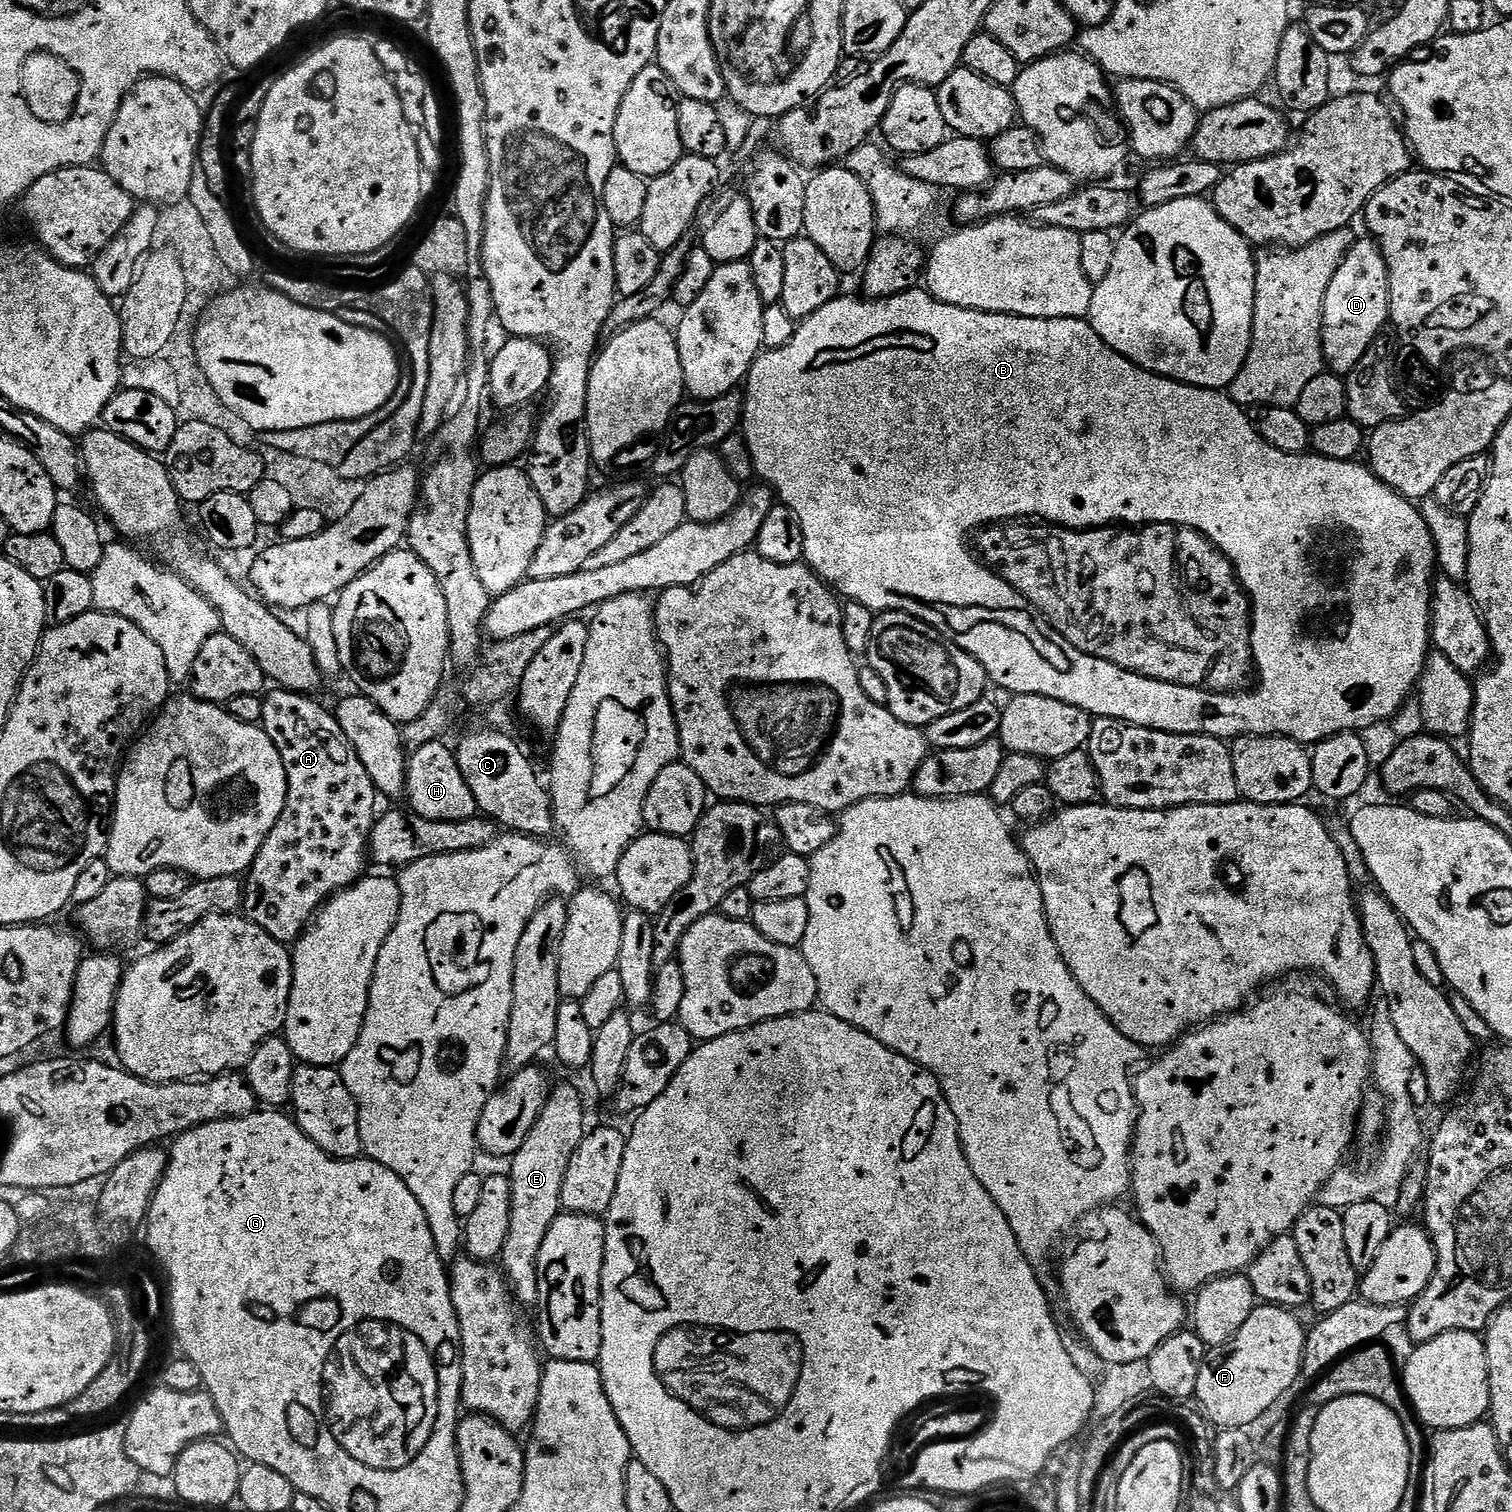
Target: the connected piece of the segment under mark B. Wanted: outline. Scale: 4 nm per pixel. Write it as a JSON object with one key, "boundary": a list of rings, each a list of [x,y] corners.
{"boundary":[[[909,290],[909,291],[907,291],[907,292],[903,292],[903,293],[902,293],[902,294],[898,294],[898,295],[897,295],[897,296],[888,296],[888,297],[886,297],[886,298],[885,298],[885,299],[884,299],[884,300],[873,300],[873,299],[871,299],[871,298],[859,298],[859,299],[860,299],[860,300],[855,300],[855,298],[854,298],[854,297],[852,297],[852,296],[847,296],[847,294],[841,294],[841,295],[839,295],[839,296],[837,296],[837,297],[836,297],[836,299],[834,299],[834,300],[831,300],[831,301],[830,301],[830,302],[826,302],[826,306],[822,306],[822,310],[814,310],[814,314],[810,314],[810,315],[809,315],[809,316],[808,316],[808,317],[807,317],[807,318],[806,318],[806,319],[804,319],[804,320],[802,320],[802,321],[799,321],[799,323],[797,323],[797,324],[796,324],[796,325],[795,325],[795,328],[796,328],[796,333],[794,333],[794,334],[793,334],[793,336],[792,336],[792,337],[790,337],[790,338],[789,338],[789,340],[788,340],[788,341],[786,341],[786,342],[785,342],[785,344],[784,344],[784,345],[782,345],[782,346],[781,346],[781,348],[772,348],[772,349],[770,349],[770,350],[769,350],[769,352],[768,352],[768,349],[767,349],[767,350],[764,350],[764,351],[761,351],[761,353],[760,353],[760,355],[759,355],[759,356],[757,356],[757,358],[756,358],[756,360],[755,360],[755,362],[754,362],[754,363],[753,363],[753,364],[752,364],[752,368],[751,368],[751,369],[750,369],[750,370],[749,370],[749,372],[748,372],[748,375],[747,375],[747,377],[746,377],[746,383],[745,383],[745,384],[744,384],[744,385],[743,385],[743,388],[742,388],[742,391],[743,391],[743,394],[744,394],[744,418],[743,418],[743,421],[742,421],[742,435],[743,435],[743,437],[744,437],[744,441],[745,441],[745,442],[746,442],[746,446],[747,446],[747,447],[748,447],[748,449],[749,449],[749,450],[750,450],[750,458],[751,458],[751,459],[752,459],[752,461],[753,461],[753,462],[754,462],[754,466],[755,466],[755,467],[756,467],[756,471],[755,471],[755,475],[756,475],[756,476],[757,476],[757,477],[759,477],[759,476],[761,476],[761,478],[762,478],[762,479],[764,479],[764,480],[761,480],[761,481],[763,481],[763,483],[764,483],[764,484],[765,484],[765,485],[767,485],[767,487],[769,487],[769,488],[771,488],[771,489],[772,489],[772,491],[773,491],[773,493],[775,493],[775,495],[776,495],[776,496],[777,496],[777,497],[778,497],[778,500],[779,500],[779,503],[780,503],[780,504],[781,504],[781,505],[783,505],[783,507],[785,507],[785,508],[789,508],[789,510],[791,510],[791,511],[792,511],[792,513],[793,513],[793,514],[794,514],[794,518],[798,518],[798,526],[802,526],[802,542],[803,542],[803,543],[804,543],[804,559],[803,559],[803,563],[805,563],[805,564],[807,564],[807,565],[808,565],[808,567],[809,567],[809,568],[811,568],[811,569],[812,569],[812,571],[813,571],[813,572],[815,572],[815,573],[816,573],[816,575],[817,575],[817,576],[819,576],[819,577],[820,577],[820,579],[821,579],[821,580],[823,580],[823,581],[824,581],[824,583],[825,583],[825,584],[827,584],[827,585],[829,585],[829,586],[831,586],[831,587],[832,587],[832,588],[833,588],[833,589],[835,589],[835,591],[836,591],[836,592],[837,592],[837,593],[839,593],[839,595],[840,595],[840,596],[841,596],[841,597],[843,597],[843,599],[844,599],[844,600],[845,600],[845,601],[849,601],[849,600],[853,600],[853,601],[854,601],[854,602],[858,602],[858,603],[859,603],[859,604],[861,604],[861,605],[862,605],[862,606],[866,606],[866,607],[867,607],[867,608],[869,608],[869,609],[870,609],[870,610],[871,610],[871,612],[872,612],[872,613],[873,613],[873,614],[879,614],[879,613],[882,613],[882,612],[905,612],[905,613],[906,613],[906,614],[910,614],[910,615],[911,615],[911,616],[913,616],[913,617],[914,617],[914,618],[918,618],[918,619],[919,619],[919,620],[921,620],[921,621],[922,621],[922,622],[926,622],[926,623],[927,623],[927,624],[928,624],[928,625],[930,625],[930,627],[932,627],[932,628],[937,628],[937,629],[938,629],[938,631],[940,631],[940,633],[942,633],[942,635],[943,635],[943,636],[945,636],[945,638],[947,638],[947,640],[951,640],[951,641],[952,641],[952,643],[954,643],[954,644],[956,644],[956,645],[958,645],[958,646],[959,646],[959,648],[961,648],[961,650],[963,650],[963,652],[965,652],[965,653],[966,653],[966,654],[970,654],[970,655],[971,655],[971,656],[973,656],[973,657],[974,657],[974,658],[975,658],[975,660],[976,660],[976,661],[978,661],[978,663],[980,663],[980,665],[982,665],[982,666],[983,666],[983,667],[984,667],[984,672],[985,672],[985,673],[986,673],[986,674],[987,674],[987,675],[988,675],[988,678],[989,678],[989,681],[991,681],[991,683],[992,683],[992,684],[993,684],[993,685],[995,685],[995,686],[998,686],[998,687],[1005,687],[1005,688],[1006,688],[1006,690],[1010,690],[1010,691],[1011,691],[1011,692],[1013,692],[1013,693],[1015,693],[1015,695],[1018,695],[1018,696],[1025,696],[1025,695],[1026,695],[1026,694],[1038,694],[1038,695],[1039,695],[1039,696],[1045,696],[1045,697],[1046,697],[1046,698],[1058,698],[1058,702],[1066,702],[1066,703],[1067,703],[1067,704],[1069,704],[1069,705],[1070,705],[1070,706],[1078,706],[1078,707],[1079,707],[1079,708],[1081,708],[1081,709],[1082,709],[1082,710],[1086,710],[1086,711],[1087,711],[1087,712],[1089,712],[1089,714],[1090,714],[1090,715],[1091,715],[1091,716],[1093,716],[1093,718],[1099,718],[1099,717],[1102,717],[1102,716],[1105,716],[1105,717],[1106,717],[1106,718],[1110,718],[1110,719],[1111,719],[1111,720],[1124,720],[1124,721],[1125,721],[1125,722],[1127,722],[1127,724],[1137,724],[1137,725],[1138,725],[1138,727],[1139,727],[1139,728],[1153,728],[1153,729],[1154,729],[1154,730],[1158,730],[1158,731],[1159,731],[1159,732],[1177,732],[1177,733],[1178,733],[1178,734],[1182,734],[1182,735],[1183,735],[1183,736],[1216,736],[1216,737],[1218,737],[1218,738],[1219,738],[1219,740],[1222,740],[1222,741],[1225,741],[1225,742],[1231,742],[1231,741],[1233,741],[1233,740],[1235,740],[1235,739],[1236,739],[1236,737],[1238,737],[1238,736],[1288,736],[1288,737],[1290,737],[1290,738],[1291,738],[1291,739],[1292,739],[1292,740],[1299,740],[1299,741],[1300,741],[1300,743],[1301,743],[1301,744],[1303,744],[1303,745],[1305,745],[1305,746],[1315,746],[1315,745],[1317,745],[1317,744],[1319,744],[1319,743],[1320,743],[1320,741],[1322,741],[1322,740],[1326,740],[1326,739],[1328,739],[1328,737],[1329,737],[1329,736],[1337,736],[1337,735],[1338,735],[1338,733],[1339,733],[1339,732],[1355,732],[1355,733],[1357,733],[1357,734],[1359,734],[1359,733],[1360,733],[1360,732],[1361,732],[1361,731],[1363,731],[1363,729],[1364,729],[1364,728],[1366,728],[1366,727],[1368,727],[1368,726],[1373,726],[1373,725],[1374,725],[1374,723],[1382,723],[1382,722],[1384,722],[1384,721],[1387,721],[1387,722],[1388,722],[1388,721],[1391,721],[1391,720],[1392,720],[1392,719],[1393,719],[1393,717],[1394,717],[1394,716],[1395,716],[1395,715],[1396,715],[1396,713],[1397,713],[1397,712],[1398,712],[1398,711],[1399,711],[1399,709],[1400,709],[1400,708],[1401,708],[1401,707],[1403,707],[1403,705],[1404,705],[1404,704],[1405,704],[1405,703],[1406,703],[1406,701],[1407,701],[1407,700],[1408,700],[1408,699],[1409,699],[1409,697],[1411,697],[1411,696],[1412,696],[1412,695],[1413,695],[1413,692],[1414,692],[1414,689],[1415,689],[1415,688],[1416,688],[1416,687],[1417,687],[1417,685],[1419,685],[1419,683],[1420,683],[1420,675],[1421,675],[1421,674],[1423,674],[1423,673],[1424,673],[1424,672],[1425,672],[1425,670],[1426,670],[1426,665],[1427,665],[1427,664],[1424,664],[1424,663],[1426,663],[1426,662],[1427,662],[1427,660],[1428,660],[1428,652],[1429,652],[1429,653],[1430,653],[1430,629],[1431,629],[1431,627],[1432,627],[1432,586],[1433,586],[1433,583],[1434,583],[1434,577],[1435,577],[1435,576],[1436,576],[1436,575],[1437,575],[1437,572],[1438,572],[1438,569],[1437,569],[1437,566],[1436,566],[1436,551],[1435,551],[1435,550],[1434,550],[1434,538],[1430,538],[1430,530],[1429,530],[1429,529],[1428,529],[1428,527],[1427,527],[1427,526],[1426,526],[1426,522],[1425,522],[1425,521],[1424,521],[1424,519],[1423,519],[1423,518],[1422,518],[1422,514],[1421,514],[1421,513],[1420,513],[1420,510],[1419,510],[1419,507],[1417,507],[1417,505],[1416,505],[1416,504],[1415,504],[1415,503],[1413,503],[1413,501],[1411,501],[1411,500],[1407,500],[1407,498],[1406,498],[1406,497],[1405,497],[1405,496],[1403,496],[1403,495],[1402,495],[1402,494],[1398,494],[1398,493],[1397,493],[1397,492],[1395,492],[1395,490],[1393,490],[1393,488],[1391,488],[1391,487],[1390,487],[1390,486],[1386,486],[1386,482],[1382,482],[1382,481],[1381,481],[1381,480],[1379,480],[1379,478],[1378,478],[1378,477],[1376,477],[1376,473],[1375,473],[1375,472],[1373,472],[1373,471],[1372,471],[1372,469],[1371,469],[1371,467],[1369,467],[1369,465],[1368,465],[1368,464],[1367,464],[1367,463],[1364,463],[1364,462],[1357,462],[1357,461],[1356,461],[1356,460],[1335,460],[1335,459],[1334,459],[1334,458],[1326,458],[1326,457],[1325,457],[1325,456],[1317,456],[1317,455],[1315,455],[1315,454],[1286,454],[1286,453],[1285,453],[1285,452],[1283,452],[1283,451],[1282,451],[1282,450],[1278,450],[1278,449],[1277,449],[1277,448],[1271,448],[1271,447],[1270,447],[1270,445],[1268,445],[1268,444],[1267,444],[1267,442],[1266,442],[1266,441],[1265,441],[1265,440],[1264,440],[1264,439],[1263,439],[1263,438],[1261,438],[1261,436],[1259,436],[1259,434],[1258,434],[1258,433],[1257,433],[1257,432],[1256,432],[1256,431],[1255,431],[1255,430],[1254,430],[1254,426],[1253,426],[1253,425],[1252,425],[1252,422],[1251,422],[1251,419],[1250,419],[1250,416],[1249,416],[1249,413],[1248,413],[1248,412],[1247,412],[1247,411],[1245,411],[1245,409],[1244,409],[1244,408],[1243,408],[1243,407],[1241,407],[1241,405],[1239,405],[1239,404],[1235,404],[1235,403],[1234,403],[1234,402],[1233,402],[1233,401],[1232,401],[1232,397],[1231,397],[1231,395],[1228,395],[1228,394],[1225,394],[1225,393],[1224,393],[1224,392],[1223,392],[1223,391],[1220,391],[1220,390],[1217,390],[1217,389],[1214,389],[1214,388],[1195,388],[1195,387],[1194,387],[1194,386],[1190,386],[1190,385],[1189,385],[1189,384],[1179,384],[1179,383],[1178,383],[1178,382],[1177,382],[1177,381],[1176,381],[1176,380],[1171,380],[1171,379],[1170,379],[1170,378],[1166,378],[1166,377],[1165,377],[1165,376],[1156,376],[1156,375],[1155,375],[1155,374],[1153,374],[1153,373],[1152,373],[1152,372],[1147,372],[1147,370],[1145,370],[1145,369],[1144,369],[1144,368],[1140,368],[1140,367],[1139,367],[1139,366],[1137,366],[1137,365],[1136,365],[1136,364],[1131,364],[1131,363],[1130,363],[1130,362],[1129,362],[1129,360],[1128,360],[1128,359],[1127,359],[1127,358],[1125,358],[1125,356],[1123,356],[1123,355],[1122,355],[1122,354],[1118,354],[1118,353],[1117,353],[1117,352],[1116,352],[1116,351],[1115,351],[1115,350],[1114,350],[1114,349],[1113,349],[1113,348],[1111,348],[1111,347],[1110,347],[1110,346],[1106,346],[1106,342],[1102,342],[1102,338],[1098,338],[1098,334],[1097,334],[1097,333],[1096,333],[1096,331],[1095,331],[1095,330],[1094,330],[1094,329],[1093,329],[1093,328],[1092,328],[1092,327],[1090,327],[1090,326],[1089,326],[1089,325],[1088,325],[1088,321],[1087,321],[1087,319],[1084,319],[1084,318],[1081,318],[1081,319],[1079,319],[1079,320],[1075,320],[1075,319],[1074,319],[1074,318],[1022,318],[1022,317],[1021,317],[1021,316],[1007,316],[1007,315],[1006,315],[1006,314],[994,314],[994,313],[993,313],[993,312],[979,312],[979,311],[978,311],[978,310],[970,310],[970,309],[969,309],[969,308],[963,308],[963,307],[962,307],[962,306],[950,306],[950,305],[949,305],[949,304],[947,304],[947,303],[946,303],[946,302],[942,302],[942,301],[941,301],[941,300],[936,300],[936,299],[934,299],[934,298],[933,298],[933,296],[931,296],[931,295],[930,295],[930,294],[929,294],[929,293],[928,293],[928,291],[927,291],[927,290]]]}

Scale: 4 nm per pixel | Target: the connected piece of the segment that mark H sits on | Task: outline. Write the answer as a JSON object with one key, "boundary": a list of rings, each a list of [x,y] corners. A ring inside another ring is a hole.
{"boundary":[[[431,740],[409,755],[406,800],[412,803],[411,811],[415,815],[438,822],[471,820],[478,812],[474,794],[470,794],[470,786],[466,786],[466,778],[462,778],[455,751],[440,740]]]}

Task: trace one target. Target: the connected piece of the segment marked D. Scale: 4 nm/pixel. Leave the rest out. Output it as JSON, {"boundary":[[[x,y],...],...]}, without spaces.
{"boundary":[[[1371,238],[1357,239],[1350,246],[1338,274],[1330,278],[1330,290],[1326,290],[1324,325],[1322,326],[1322,350],[1327,371],[1347,377],[1362,362],[1362,354],[1381,335],[1389,323],[1388,271],[1380,247]]]}

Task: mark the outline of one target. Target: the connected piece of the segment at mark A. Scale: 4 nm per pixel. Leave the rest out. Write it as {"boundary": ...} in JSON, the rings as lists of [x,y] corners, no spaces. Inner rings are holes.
{"boundary":[[[269,691],[263,697],[260,724],[282,758],[288,793],[278,822],[274,822],[246,873],[242,912],[279,944],[292,946],[304,935],[316,913],[331,896],[343,888],[351,888],[365,875],[364,867],[370,864],[368,839],[372,837],[372,828],[378,819],[378,793],[374,782],[370,782],[370,774],[366,774],[366,766],[362,766],[362,758],[358,758],[354,746],[350,746],[346,734],[342,734],[342,726],[329,709],[327,712],[322,705],[315,704],[312,701],[315,699],[308,694],[272,691],[276,692]]]}

